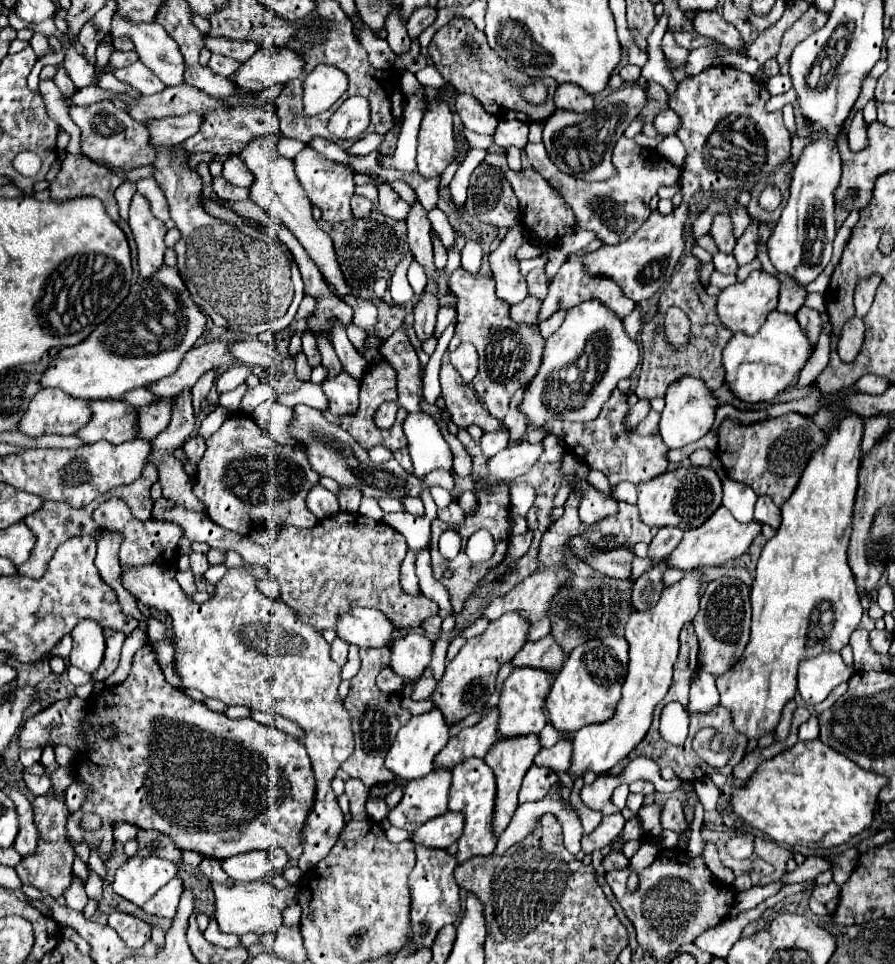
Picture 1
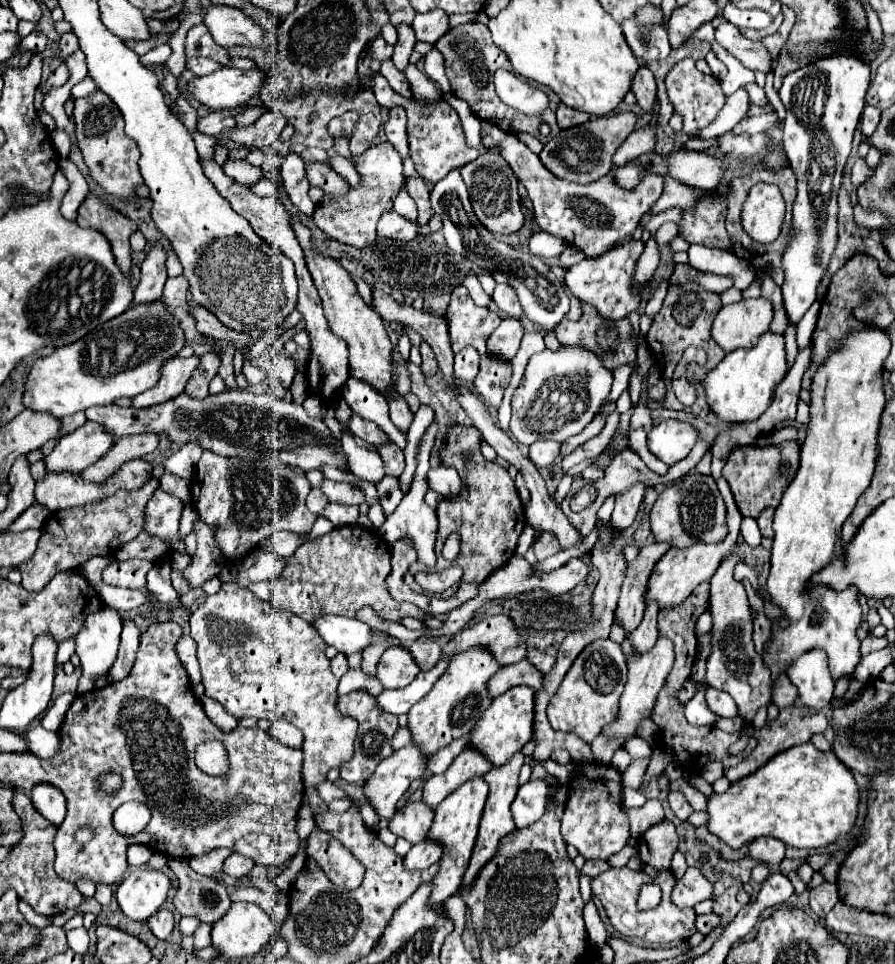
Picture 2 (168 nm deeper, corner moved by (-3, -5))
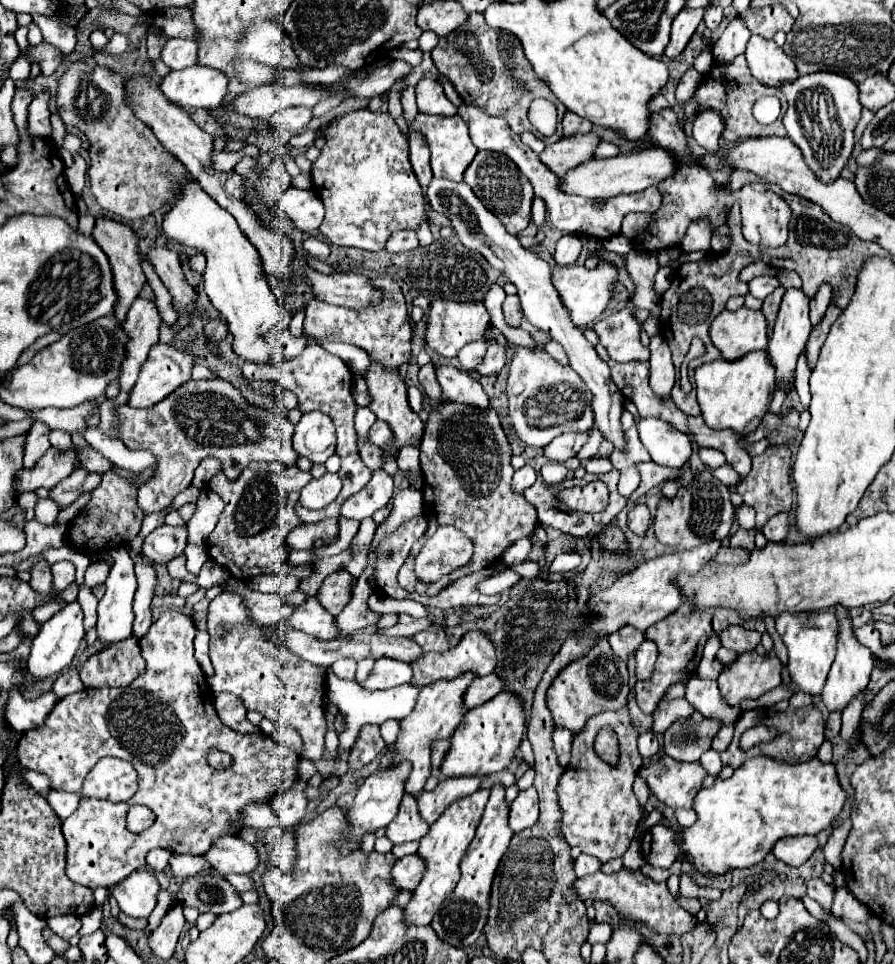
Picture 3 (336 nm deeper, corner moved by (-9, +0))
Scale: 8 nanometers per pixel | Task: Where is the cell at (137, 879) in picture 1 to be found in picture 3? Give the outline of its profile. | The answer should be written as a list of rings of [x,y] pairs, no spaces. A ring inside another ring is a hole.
[[[138,870],[130,874],[122,884],[112,888],[112,896],[116,898],[120,912],[132,918],[148,918],[156,906],[156,896],[160,892],[160,884],[152,872]]]

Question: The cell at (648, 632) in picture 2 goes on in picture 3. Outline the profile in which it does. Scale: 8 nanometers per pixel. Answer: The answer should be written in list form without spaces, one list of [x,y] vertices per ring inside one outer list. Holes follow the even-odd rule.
[[[644,640],[644,644],[636,652],[636,680],[638,682],[650,678],[650,674],[654,670],[656,654],[658,654],[658,650],[654,648],[654,644],[650,644],[648,640]]]

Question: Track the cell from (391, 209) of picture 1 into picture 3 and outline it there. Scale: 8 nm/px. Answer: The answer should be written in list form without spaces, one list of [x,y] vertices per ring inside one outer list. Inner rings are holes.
[[[396,232],[394,236],[390,236],[386,250],[390,254],[400,254],[400,252],[410,252],[418,248],[418,238],[416,232]]]

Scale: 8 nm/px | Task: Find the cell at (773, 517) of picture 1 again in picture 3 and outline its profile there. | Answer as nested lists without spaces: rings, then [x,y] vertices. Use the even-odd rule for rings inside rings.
[[[786,512],[772,516],[766,526],[762,528],[762,534],[766,536],[766,540],[784,540],[788,536],[790,530],[790,516]]]

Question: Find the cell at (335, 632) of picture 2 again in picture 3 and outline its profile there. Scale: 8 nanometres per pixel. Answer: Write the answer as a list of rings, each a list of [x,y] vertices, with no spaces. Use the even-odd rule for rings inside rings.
[[[306,598],[292,612],[292,616],[286,618],[286,624],[290,628],[306,632],[318,640],[332,640],[338,634],[334,616],[326,608],[322,608],[322,604],[316,598]]]

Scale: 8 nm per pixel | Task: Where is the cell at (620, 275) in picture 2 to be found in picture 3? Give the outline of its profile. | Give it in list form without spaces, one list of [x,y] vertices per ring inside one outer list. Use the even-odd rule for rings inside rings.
[[[600,264],[594,270],[588,270],[584,266],[564,266],[564,268],[554,268],[552,286],[556,288],[564,308],[568,310],[568,316],[570,316],[572,324],[576,328],[586,328],[608,306],[612,288],[616,284],[616,278],[618,278],[618,272],[612,264]]]

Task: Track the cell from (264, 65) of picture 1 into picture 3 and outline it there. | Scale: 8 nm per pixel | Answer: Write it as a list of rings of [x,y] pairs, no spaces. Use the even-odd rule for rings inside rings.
[[[188,66],[168,72],[160,80],[160,90],[182,108],[218,108],[228,92],[228,80],[214,68]]]

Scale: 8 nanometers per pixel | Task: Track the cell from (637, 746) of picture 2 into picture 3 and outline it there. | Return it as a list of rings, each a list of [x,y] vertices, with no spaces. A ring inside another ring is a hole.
[[[676,698],[676,700],[660,700],[652,718],[654,718],[654,726],[652,730],[658,734],[664,734],[664,730],[674,724],[678,718],[688,718],[692,716],[694,708],[690,708],[690,704],[686,704],[684,698]]]

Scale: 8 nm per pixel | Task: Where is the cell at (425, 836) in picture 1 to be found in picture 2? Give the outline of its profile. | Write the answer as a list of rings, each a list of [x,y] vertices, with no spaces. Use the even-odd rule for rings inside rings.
[[[426,839],[426,841],[416,843],[408,851],[408,855],[404,857],[404,865],[406,865],[406,869],[418,869],[418,871],[422,871],[422,869],[428,869],[432,863],[440,861],[442,853],[444,853],[444,845],[442,843]]]

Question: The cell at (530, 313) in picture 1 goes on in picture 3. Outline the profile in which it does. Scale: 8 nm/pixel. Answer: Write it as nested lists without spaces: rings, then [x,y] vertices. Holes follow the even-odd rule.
[[[490,342],[488,352],[482,360],[482,364],[478,364],[476,372],[480,376],[490,376],[490,374],[498,374],[502,370],[502,366],[506,364],[506,348],[498,346],[496,342]]]

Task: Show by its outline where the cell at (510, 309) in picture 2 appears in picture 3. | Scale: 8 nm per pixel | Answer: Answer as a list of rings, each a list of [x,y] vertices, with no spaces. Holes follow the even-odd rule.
[[[506,296],[504,304],[502,304],[502,310],[504,310],[504,320],[506,320],[508,326],[514,326],[514,328],[522,326],[522,318],[524,318],[524,314],[522,314],[518,296]]]

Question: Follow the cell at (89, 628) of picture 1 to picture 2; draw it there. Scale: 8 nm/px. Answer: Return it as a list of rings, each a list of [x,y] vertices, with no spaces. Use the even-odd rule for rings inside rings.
[[[102,607],[100,613],[90,613],[84,621],[84,627],[76,635],[76,655],[80,657],[80,667],[82,667],[82,677],[78,681],[76,693],[88,693],[96,687],[96,679],[108,673],[112,667],[112,661],[116,659],[118,643],[120,643],[120,633],[122,633],[122,621],[116,609],[112,607]]]

